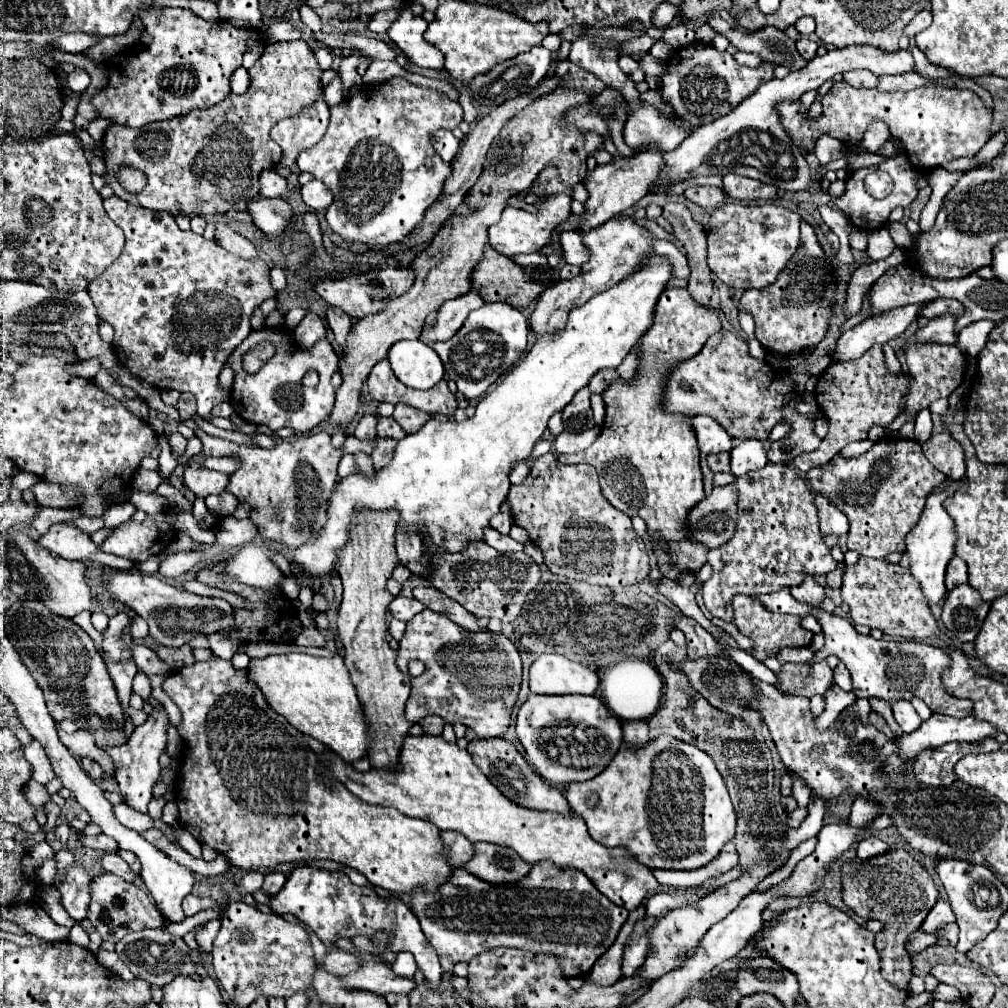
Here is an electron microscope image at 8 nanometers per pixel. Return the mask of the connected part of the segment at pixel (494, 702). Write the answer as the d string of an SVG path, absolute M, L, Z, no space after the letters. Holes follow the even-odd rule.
M424 609L408 621L398 647L398 667L408 673L408 661L420 659L426 671L412 679L406 719L418 723L422 717L438 715L446 723L462 723L478 737L502 737L510 725L512 709L522 683L522 661L516 645L502 633L466 631L446 615ZM466 639L478 639L478 647Z

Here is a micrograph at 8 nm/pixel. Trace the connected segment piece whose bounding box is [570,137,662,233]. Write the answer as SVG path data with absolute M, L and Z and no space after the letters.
M611 137L605 139L604 149L612 155L612 161L606 165L596 165L588 175L586 175L586 189L590 193L588 201L584 203L584 213L582 215L574 215L570 213L570 217L580 219L578 223L578 231L586 233L592 231L594 227L600 227L602 223L606 223L608 219L612 219L614 215L626 211L628 207L632 207L636 201L642 199L642 195L648 193L648 187L652 181L656 181L656 177L660 175L660 167L662 167L662 151L642 151L642 153L634 153L632 157L622 157L612 141Z

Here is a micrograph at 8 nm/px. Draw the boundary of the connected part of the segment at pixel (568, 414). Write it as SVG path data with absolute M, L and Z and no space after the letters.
M584 387L574 395L572 403L566 405L562 415L564 415L564 427L568 433L582 433L596 425L590 409L590 395L592 395L590 389Z

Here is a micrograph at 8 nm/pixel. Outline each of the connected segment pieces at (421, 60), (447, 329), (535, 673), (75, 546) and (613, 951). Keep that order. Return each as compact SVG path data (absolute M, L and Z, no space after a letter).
M402 7L398 19L388 29L388 37L402 49L402 53L418 67L444 69L444 55L424 41L428 23L414 15L410 7Z
M468 291L466 295L460 295L458 299L446 301L438 311L438 321L434 327L424 329L422 337L428 341L446 341L452 339L452 335L464 325L470 311L484 305L484 299L476 291Z
M540 655L530 667L530 691L536 695L594 695L596 689L598 675L562 655Z
M56 523L50 527L46 535L42 535L36 541L40 547L48 549L50 553L64 557L64 559L86 559L102 563L104 567L118 569L118 571L130 571L134 563L130 559L114 557L104 551L100 551L88 533L80 531L74 523Z
M638 907L636 911L630 913L630 919L626 921L626 925L622 927L616 943L598 959L598 963L594 963L594 967L590 969L590 973L586 975L586 983L594 983L594 985L602 985L608 987L614 981L622 979L622 951L626 945L628 935L632 933L632 927L638 919L644 917L644 907Z

